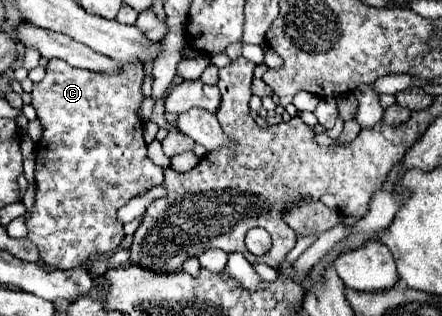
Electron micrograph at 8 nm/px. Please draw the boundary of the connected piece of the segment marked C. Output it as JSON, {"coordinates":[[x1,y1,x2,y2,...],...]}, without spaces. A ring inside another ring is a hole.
{"coordinates":[[50,59,48,67,46,67,46,77,34,85,32,89,32,105,38,113,38,119,44,127,44,135,42,139,36,143,36,169,34,169,34,179,36,179,36,195,34,195,34,207,30,209,30,215,26,217,26,227,28,227,28,239,38,247,40,251,40,259,48,265,56,265,60,269,74,269,80,267,84,261,96,261,98,257,110,255,112,251,116,251,124,239,124,225,118,221,116,213,122,205,126,205,134,195,142,195,148,189,162,185,164,181,164,171,160,167,156,167,150,159,148,159,148,147,144,143,142,137,142,119,138,117,138,105,142,103,142,93,140,93,140,85,142,85,142,65,126,65,124,71,116,77,106,77,104,73,90,73,86,69,78,69,68,65,62,59]]}

